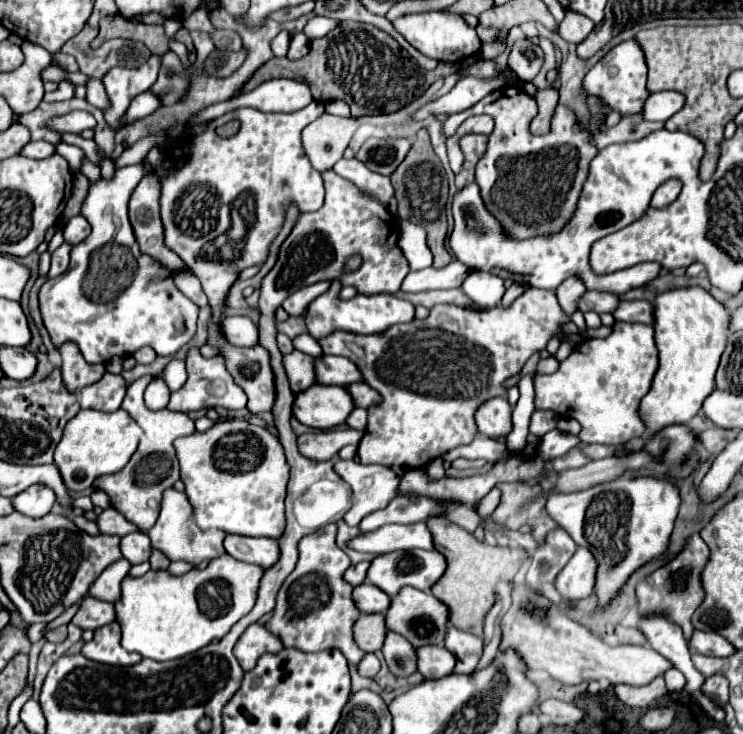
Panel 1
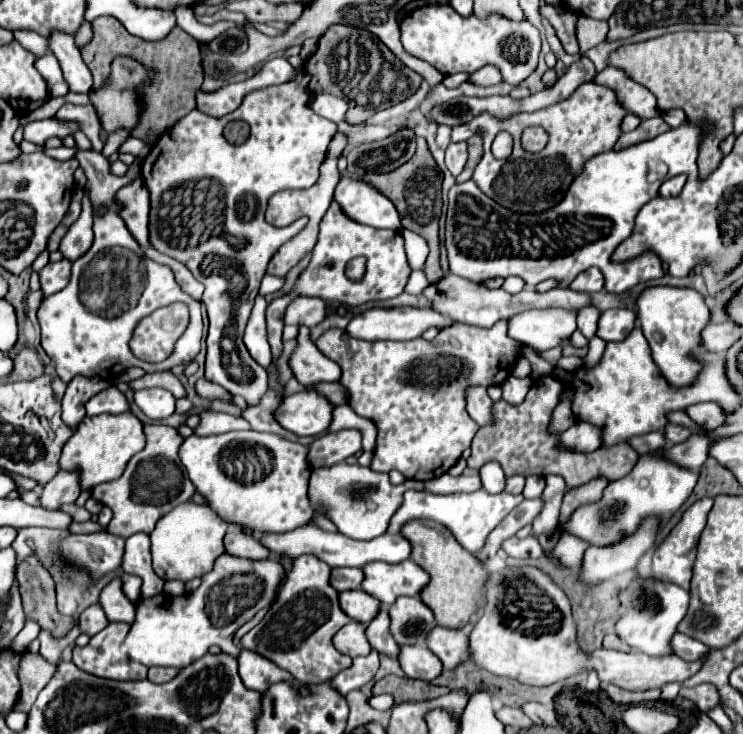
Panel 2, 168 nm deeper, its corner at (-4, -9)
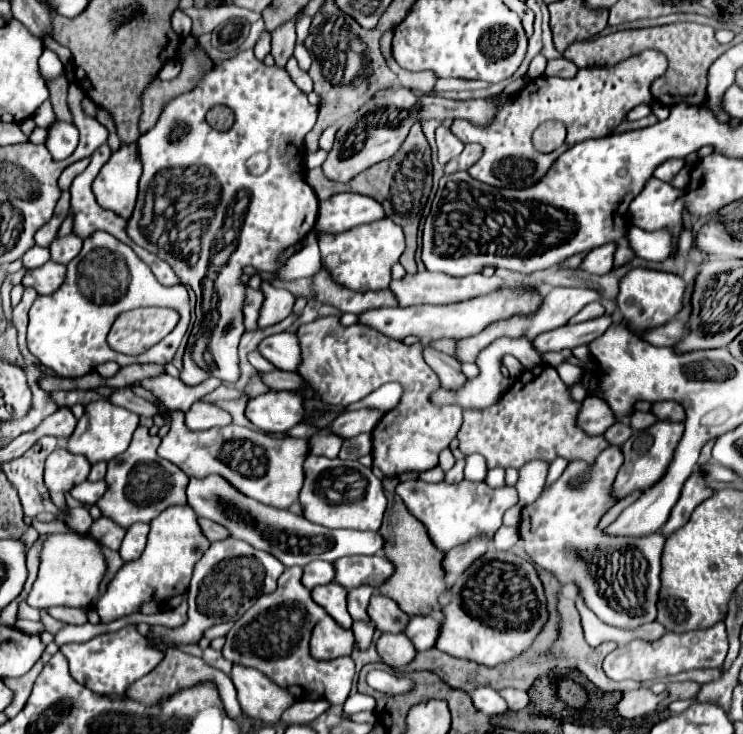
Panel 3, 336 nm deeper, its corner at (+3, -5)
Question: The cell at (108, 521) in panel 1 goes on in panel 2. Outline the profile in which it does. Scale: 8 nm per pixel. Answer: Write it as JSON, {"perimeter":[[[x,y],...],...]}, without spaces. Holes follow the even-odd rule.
{"perimeter":[[[74,521],[70,531],[72,533],[96,533],[96,531],[104,531],[104,527],[100,523],[96,523],[96,521],[86,521],[86,523],[76,523]]]}

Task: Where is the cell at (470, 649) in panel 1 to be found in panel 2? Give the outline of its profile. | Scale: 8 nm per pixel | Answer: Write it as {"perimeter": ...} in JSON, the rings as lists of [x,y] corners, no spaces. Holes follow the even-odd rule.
{"perimeter":[[[436,627],[432,629],[432,635],[428,635],[428,649],[432,649],[432,653],[440,657],[444,667],[452,671],[460,667],[464,661],[470,661],[468,631]]]}

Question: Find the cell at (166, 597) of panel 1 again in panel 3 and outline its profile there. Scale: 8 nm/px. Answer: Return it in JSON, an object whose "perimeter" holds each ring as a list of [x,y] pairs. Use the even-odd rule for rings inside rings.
{"perimeter":[[[221,539],[213,541],[207,553],[197,561],[193,569],[193,579],[189,587],[189,619],[183,627],[167,629],[167,627],[153,627],[149,633],[149,639],[161,637],[163,645],[159,645],[161,651],[171,645],[179,643],[197,643],[199,635],[217,623],[225,621],[237,621],[263,593],[273,593],[277,589],[277,579],[285,571],[283,563],[269,555],[267,551],[257,551],[249,543],[241,539]]]}

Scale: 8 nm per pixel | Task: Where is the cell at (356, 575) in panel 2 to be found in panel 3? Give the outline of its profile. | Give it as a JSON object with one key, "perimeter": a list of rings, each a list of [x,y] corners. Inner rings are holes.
{"perimeter":[[[309,563],[303,567],[301,583],[307,589],[313,589],[317,585],[327,585],[333,581],[333,565],[331,563]]]}

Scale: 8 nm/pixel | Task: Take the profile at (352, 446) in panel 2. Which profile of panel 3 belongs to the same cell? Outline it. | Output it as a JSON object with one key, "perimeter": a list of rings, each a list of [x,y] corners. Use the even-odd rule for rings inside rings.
{"perimeter":[[[361,407],[361,409],[351,409],[341,413],[331,425],[329,431],[351,439],[359,433],[371,433],[375,429],[375,425],[381,421],[381,417],[385,415],[383,409],[375,409],[375,407]]]}

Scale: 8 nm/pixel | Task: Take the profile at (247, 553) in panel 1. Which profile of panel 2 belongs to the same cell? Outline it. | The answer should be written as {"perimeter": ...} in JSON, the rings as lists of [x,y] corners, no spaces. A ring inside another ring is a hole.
{"perimeter":[[[230,527],[226,537],[224,537],[224,547],[226,547],[226,553],[234,555],[234,557],[242,557],[242,559],[270,559],[270,549],[264,547],[260,543],[260,539],[256,535],[250,535],[250,533],[244,533],[240,529],[234,529]]]}

